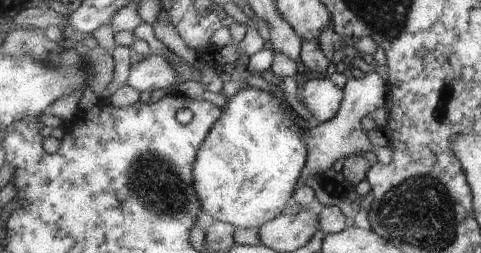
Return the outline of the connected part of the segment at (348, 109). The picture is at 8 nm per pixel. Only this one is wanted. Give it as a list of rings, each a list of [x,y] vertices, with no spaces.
[[[350,73],[344,89],[346,90],[346,99],[343,100],[339,114],[333,120],[306,129],[307,144],[309,144],[307,148],[310,149],[310,155],[307,164],[303,167],[298,186],[305,186],[305,180],[309,176],[317,176],[321,172],[333,170],[333,164],[337,160],[345,160],[345,158],[361,152],[371,152],[371,149],[375,148],[361,127],[361,120],[374,110],[386,106],[388,84],[378,73]]]

